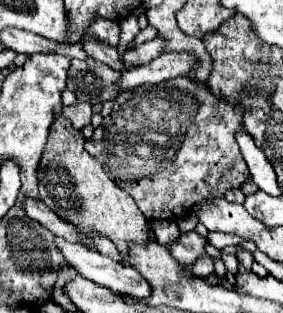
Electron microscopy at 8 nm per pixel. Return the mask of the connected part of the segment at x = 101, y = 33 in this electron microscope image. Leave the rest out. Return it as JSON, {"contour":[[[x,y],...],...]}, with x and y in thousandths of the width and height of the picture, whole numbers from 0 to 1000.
{"contour":[[[336,54],[314,86],[300,86],[300,105],[286,118],[286,137],[300,131],[300,118],[329,118],[357,137],[378,137],[378,144],[420,144],[420,105],[428,105],[428,86],[420,86],[420,67],[392,67],[392,61],[364,61],[364,54]]]}

